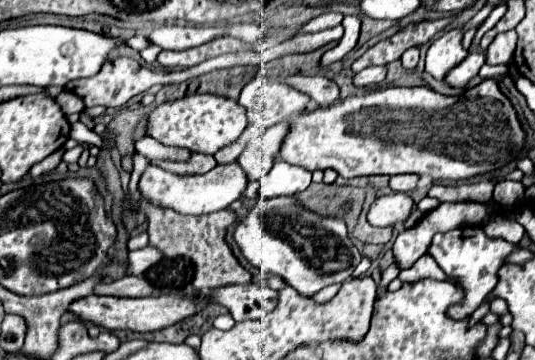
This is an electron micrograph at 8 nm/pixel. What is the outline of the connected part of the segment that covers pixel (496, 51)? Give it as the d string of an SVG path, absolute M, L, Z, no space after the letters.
M515 29L499 33L499 37L493 39L489 49L485 51L487 55L487 65L499 65L499 63L511 63L513 61L513 51L517 43L517 33Z

